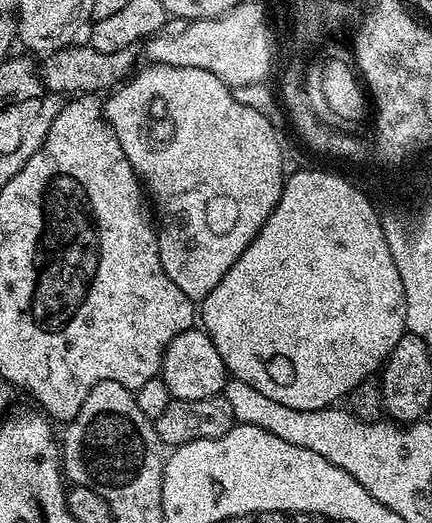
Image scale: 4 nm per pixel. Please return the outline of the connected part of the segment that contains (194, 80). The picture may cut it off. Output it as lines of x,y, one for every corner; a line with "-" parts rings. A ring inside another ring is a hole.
153,63
141,66
131,78
121,83
103,100
104,116
114,129
118,137
118,145
122,145
122,153
126,153
126,161
130,161
137,179
140,180
154,208
154,215
158,220
158,249
162,257
162,269
166,269
166,277
170,277
170,281
174,281
174,285
178,285
178,289
182,289
182,293
186,293
186,297
194,301
203,301
210,293
210,289
214,289
214,285
222,281
230,265
234,265
234,261
242,257
250,241
254,241
254,237
270,217
274,205
278,205
284,188
285,177
282,173
282,153
280,152
282,139
276,136
277,128
258,110
236,101
232,96
232,90
232,87
225,84
214,73
207,72
206,69
179,68
178,65

